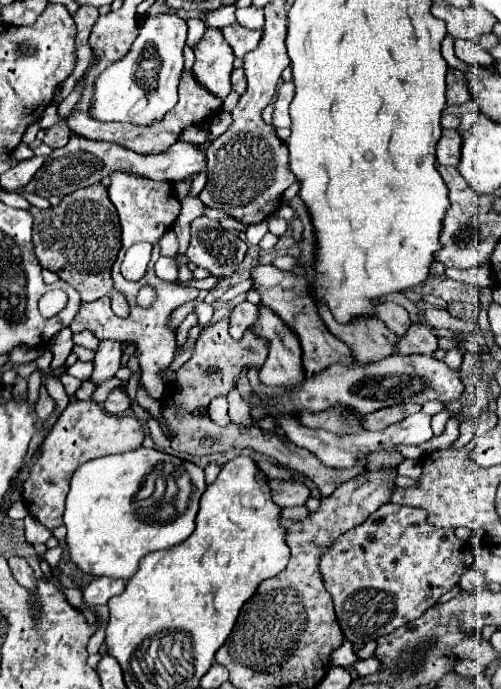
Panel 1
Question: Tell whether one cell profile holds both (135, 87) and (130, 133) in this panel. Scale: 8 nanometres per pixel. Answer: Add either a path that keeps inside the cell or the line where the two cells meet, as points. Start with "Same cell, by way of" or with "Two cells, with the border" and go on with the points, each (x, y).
Two cells, with the border (93, 117), (103, 122), (130, 122), (131, 124), (149, 125), (163, 118), (163, 116), (167, 114), (167, 112), (170, 112), (173, 108)

